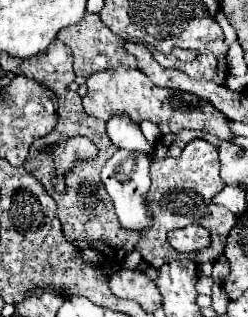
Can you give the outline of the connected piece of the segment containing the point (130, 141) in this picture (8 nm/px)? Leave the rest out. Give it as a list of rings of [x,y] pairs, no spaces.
[[[120,114],[120,116],[110,118],[108,124],[106,124],[106,128],[108,128],[110,140],[118,148],[140,152],[140,154],[146,154],[146,156],[150,156],[154,152],[154,144],[150,144],[144,138],[144,134],[138,128],[138,124],[136,122],[130,122],[130,118],[126,118],[126,114]]]

